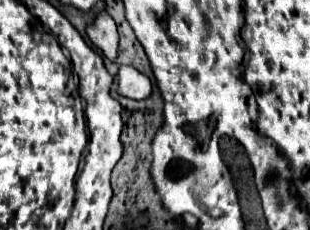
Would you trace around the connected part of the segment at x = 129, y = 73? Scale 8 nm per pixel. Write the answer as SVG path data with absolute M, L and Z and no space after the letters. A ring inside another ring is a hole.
M121 65L117 93L129 99L145 99L151 93L151 81L143 73L139 73L135 67Z

